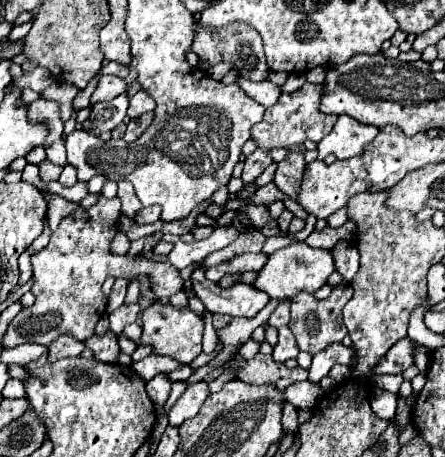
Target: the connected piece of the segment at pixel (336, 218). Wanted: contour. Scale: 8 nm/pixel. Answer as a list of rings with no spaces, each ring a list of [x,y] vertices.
[[[346,207],[337,210],[336,212],[332,213],[327,219],[327,225],[331,228],[339,228],[345,222],[347,222],[347,209]]]

